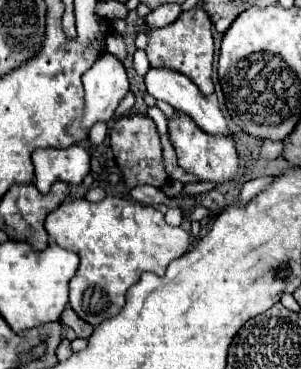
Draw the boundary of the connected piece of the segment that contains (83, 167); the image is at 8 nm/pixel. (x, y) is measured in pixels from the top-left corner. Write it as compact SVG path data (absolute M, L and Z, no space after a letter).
M80 146L34 150L32 162L36 168L34 186L46 194L56 180L80 184L90 172L90 154Z

